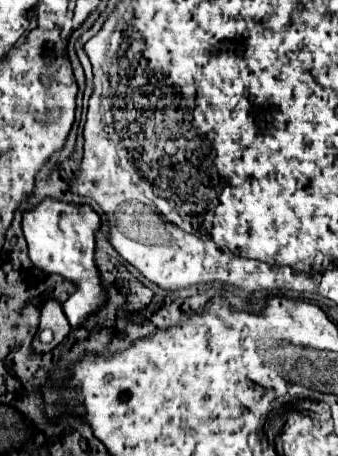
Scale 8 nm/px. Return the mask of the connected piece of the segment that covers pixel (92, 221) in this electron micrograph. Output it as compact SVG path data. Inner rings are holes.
M50 198L26 212L22 218L22 230L26 234L32 264L46 274L60 274L76 286L76 292L70 294L70 298L62 304L72 328L80 328L94 312L106 306L106 288L94 260L96 232L100 230L100 222L100 216L86 204L76 206Z

